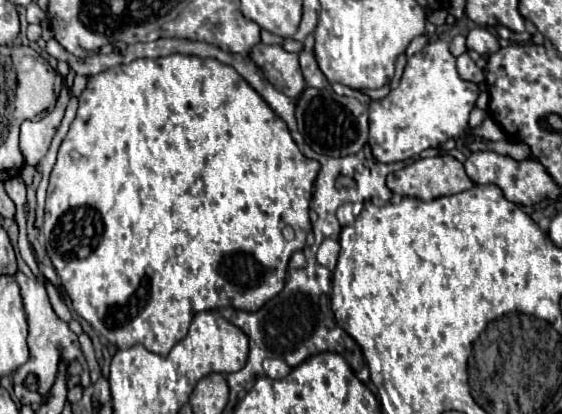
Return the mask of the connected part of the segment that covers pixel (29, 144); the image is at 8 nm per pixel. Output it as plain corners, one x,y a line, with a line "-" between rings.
59,61
57,63
57,73
63,77
63,87
61,87
61,95
57,99
57,105
51,113
47,113
43,119
39,121
23,121
21,123
21,153
25,155
25,163
27,165
37,165
47,149
49,149
49,143
63,119
63,113
65,113
65,107
69,103
69,87
65,83
65,77
69,73
69,65

